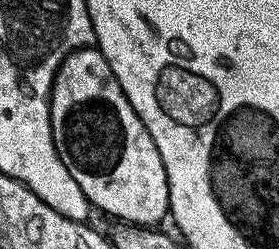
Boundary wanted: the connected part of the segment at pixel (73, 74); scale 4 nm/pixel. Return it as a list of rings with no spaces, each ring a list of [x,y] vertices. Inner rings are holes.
[[[97,47],[78,49],[76,52],[68,54],[65,63],[58,68],[58,77],[54,81],[54,92],[50,98],[50,122],[52,123],[54,146],[58,154],[62,156],[62,162],[66,165],[67,171],[72,175],[72,179],[76,179],[76,183],[80,183],[80,191],[84,191],[84,195],[95,210],[103,209],[104,212],[111,213],[111,218],[120,221],[131,221],[134,225],[154,227],[159,224],[158,220],[162,216],[165,218],[170,211],[170,184],[168,183],[168,175],[166,174],[164,163],[160,159],[160,151],[156,151],[156,143],[152,143],[152,135],[148,135],[148,131],[144,127],[144,123],[136,115],[132,103],[128,103],[125,99],[124,91],[114,77],[112,67],[108,67],[104,55]]]

